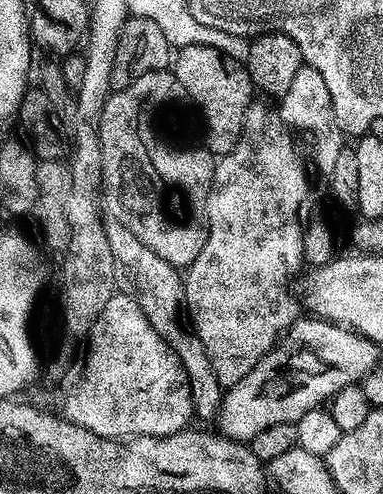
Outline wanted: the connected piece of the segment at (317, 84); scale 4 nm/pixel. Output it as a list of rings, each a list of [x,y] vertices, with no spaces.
[[[301,65],[298,75],[294,75],[287,92],[279,100],[278,112],[281,121],[298,138],[299,144],[308,148],[308,157],[316,164],[317,171],[331,175],[334,163],[346,149],[346,134],[338,127],[338,119],[334,119],[334,103],[330,103],[330,90],[326,88],[322,75],[314,71],[314,67]]]

